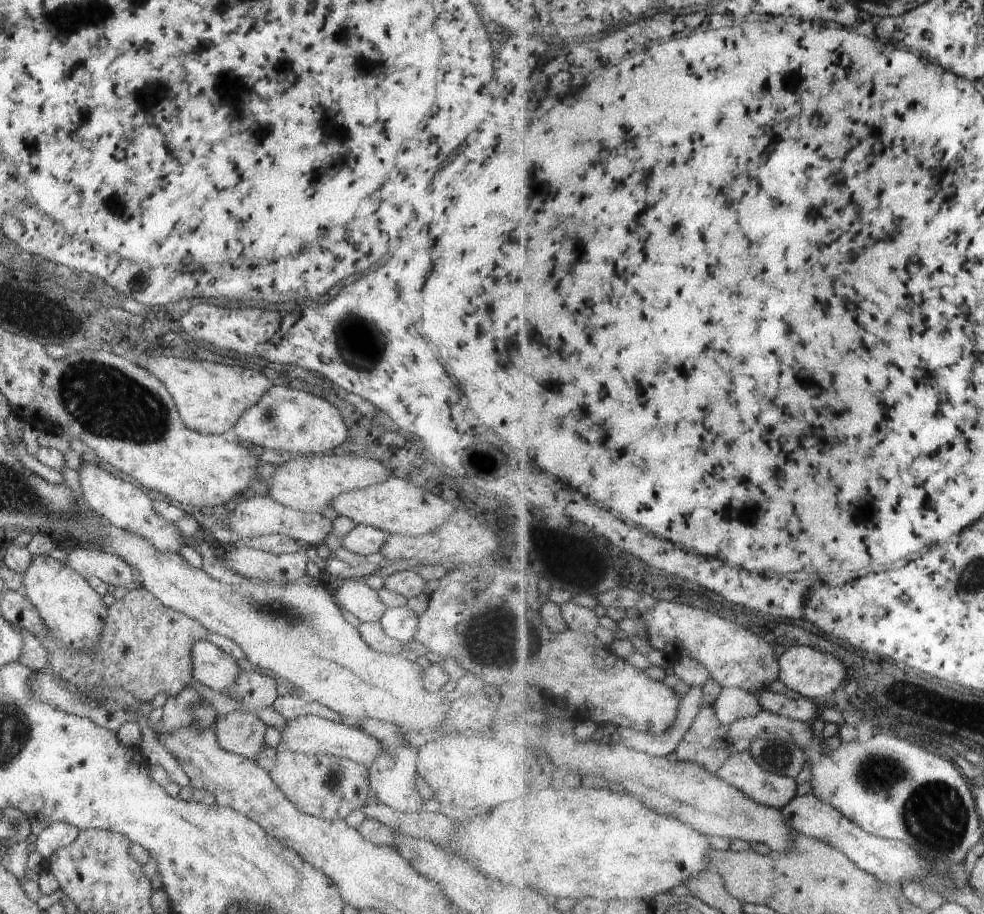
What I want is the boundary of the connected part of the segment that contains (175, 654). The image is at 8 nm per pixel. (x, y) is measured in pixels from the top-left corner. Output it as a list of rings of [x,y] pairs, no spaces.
[[[139,588],[128,591],[124,598],[107,608],[103,638],[90,653],[72,655],[53,639],[41,635],[36,638],[46,650],[53,672],[69,684],[88,689],[100,686],[109,690],[124,690],[140,701],[151,702],[158,694],[165,694],[167,698],[179,694],[193,680],[191,649],[196,640],[207,640],[208,632],[197,620],[163,606],[150,592]]]

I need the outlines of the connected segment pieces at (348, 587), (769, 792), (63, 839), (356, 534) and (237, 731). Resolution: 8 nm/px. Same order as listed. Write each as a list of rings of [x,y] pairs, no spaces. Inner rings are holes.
[[[363,578],[346,579],[336,590],[334,602],[358,618],[360,623],[379,621],[388,609],[376,590],[370,588]]]
[[[750,750],[733,752],[717,776],[756,802],[776,809],[783,810],[798,794],[794,778],[765,770]]]
[[[50,823],[45,830],[38,835],[34,850],[48,861],[58,850],[68,847],[80,835],[75,827],[63,823]]]
[[[356,525],[344,538],[340,545],[349,552],[367,557],[378,553],[391,534],[367,525]]]
[[[238,710],[219,716],[215,725],[219,744],[243,758],[254,761],[267,748],[265,732],[268,726],[252,713]]]

